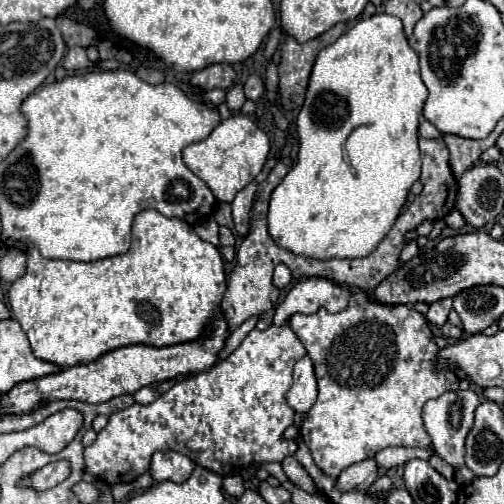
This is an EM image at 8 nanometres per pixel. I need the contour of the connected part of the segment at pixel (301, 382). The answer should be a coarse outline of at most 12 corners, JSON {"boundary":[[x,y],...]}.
{"boundary":[[303,356],[293,368],[287,404],[305,414],[317,400],[313,362]]}

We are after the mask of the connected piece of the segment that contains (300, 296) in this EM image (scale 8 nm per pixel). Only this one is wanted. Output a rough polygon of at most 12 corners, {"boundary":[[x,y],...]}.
{"boundary":[[327,280],[293,284],[273,324],[291,314],[347,308],[351,290]]}

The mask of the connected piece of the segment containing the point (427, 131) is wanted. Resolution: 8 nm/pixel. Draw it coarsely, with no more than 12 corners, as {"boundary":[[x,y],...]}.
{"boundary":[[419,118],[419,134],[423,138],[439,138],[441,132],[427,122]]}

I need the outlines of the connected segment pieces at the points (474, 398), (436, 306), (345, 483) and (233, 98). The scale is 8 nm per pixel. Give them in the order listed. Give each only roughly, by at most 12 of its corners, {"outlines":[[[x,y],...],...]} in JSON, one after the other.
{"outlines":[[[475,390],[443,392],[423,406],[433,450],[463,466]],[[443,298],[429,306],[425,318],[441,328],[453,308],[451,298]],[[375,458],[357,462],[337,478],[339,490],[367,490],[377,480]],[[239,84],[227,90],[225,104],[237,114],[245,104],[243,86]]]}

